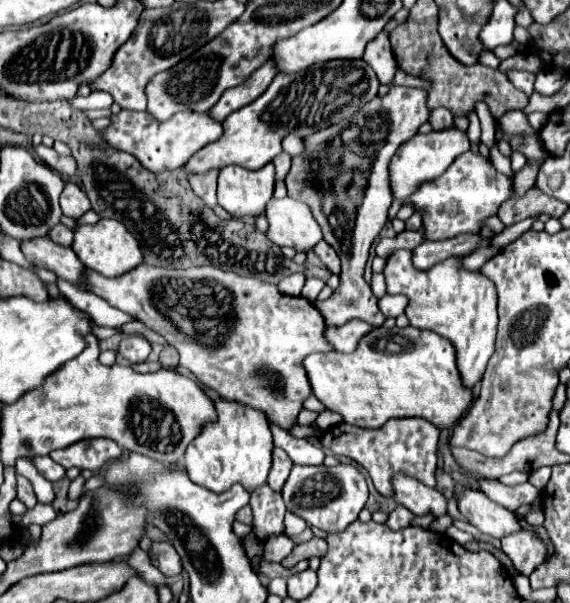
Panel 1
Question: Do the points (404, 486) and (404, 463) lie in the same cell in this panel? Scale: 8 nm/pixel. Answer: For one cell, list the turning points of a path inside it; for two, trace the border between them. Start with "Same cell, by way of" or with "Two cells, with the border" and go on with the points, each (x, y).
Two cells, with the border (395, 498), (393, 476), (399, 474), (412, 476), (428, 487), (435, 487)

